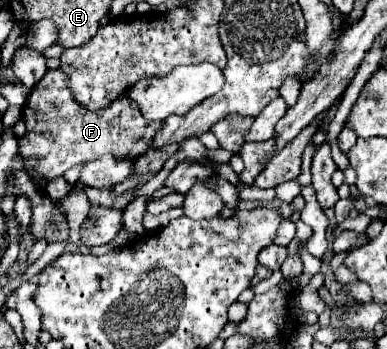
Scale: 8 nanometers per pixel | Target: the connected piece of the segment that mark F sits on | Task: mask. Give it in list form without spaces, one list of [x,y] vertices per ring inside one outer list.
[[[61,68],[49,70],[31,90],[27,102],[23,104],[23,120],[27,132],[19,138],[19,154],[23,160],[35,158],[37,162],[31,170],[45,180],[59,178],[69,168],[95,160],[101,154],[131,154],[129,158],[137,160],[149,150],[155,132],[161,128],[161,122],[149,122],[141,110],[137,110],[137,102],[133,102],[127,94],[121,94],[121,98],[115,98],[109,106],[97,112],[85,110],[85,106],[79,106],[73,98],[69,78],[65,78]]]

